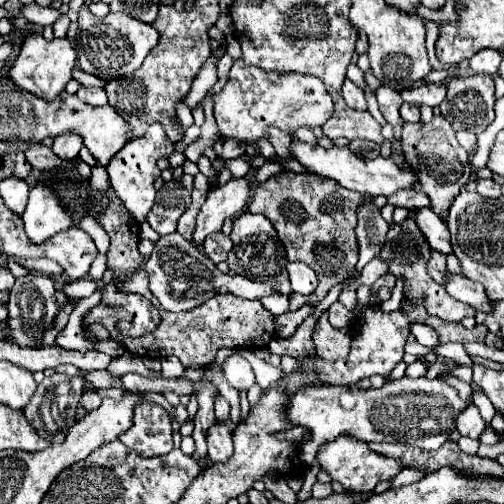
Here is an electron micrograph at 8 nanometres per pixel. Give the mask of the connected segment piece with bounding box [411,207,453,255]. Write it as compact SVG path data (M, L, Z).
M419 207L415 209L415 215L411 215L419 227L419 231L423 231L423 237L427 239L427 245L439 253L453 253L451 249L451 241L449 241L449 231L447 225L429 209L429 207Z

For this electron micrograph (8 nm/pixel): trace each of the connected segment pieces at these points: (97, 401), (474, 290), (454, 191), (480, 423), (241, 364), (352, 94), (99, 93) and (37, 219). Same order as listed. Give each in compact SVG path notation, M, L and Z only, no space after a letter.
M86 391L81 397L82 407L86 411L98 408L101 404L101 401L102 398L96 391Z
M447 271L447 283L445 283L445 291L453 297L459 299L461 303L467 303L471 307L475 307L477 311L491 311L491 301L485 295L485 289L481 287L481 283L475 283L471 279L467 279L465 275L455 275L451 271Z
M431 123L431 125L419 125L419 131L423 135L413 137L413 131L409 127L403 129L403 141L401 141L403 157L411 165L415 175L419 175L419 185L423 193L427 193L427 197L431 199L431 209L445 221L453 199L471 179L473 167L469 161L469 153L457 143L455 131L451 127L439 127Z
M473 403L459 413L455 425L457 425L457 431L459 431L463 437L471 437L471 439L479 439L479 435L481 435L483 429L487 427L485 421L483 421L481 415L479 415L479 409L477 409Z
M229 355L221 369L223 369L229 385L233 385L235 389L249 389L255 383L251 365L239 355Z
M345 79L343 83L343 99L349 107L353 109L359 109L359 111L365 111L367 109L367 103L365 103L365 95L363 95L363 89L357 87L353 81Z
M81 87L75 95L83 103L89 103L89 105L105 105L107 103L107 95L101 87Z
M41 181L29 191L29 201L23 213L25 231L33 243L43 243L57 231L69 229L73 213L65 209L51 183Z

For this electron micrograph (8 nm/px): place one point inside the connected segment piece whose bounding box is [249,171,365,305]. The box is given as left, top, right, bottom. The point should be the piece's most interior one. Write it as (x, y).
(315, 219)

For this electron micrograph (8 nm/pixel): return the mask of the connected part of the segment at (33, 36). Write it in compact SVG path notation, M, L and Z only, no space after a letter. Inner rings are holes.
M27 31L25 39L21 43L21 51L17 55L17 59L13 61L11 69L9 69L9 79L13 83L17 83L21 89L31 91L33 95L41 97L41 99L55 99L65 85L71 81L71 71L77 63L77 51L73 47L73 43L69 39L53 39L53 41L45 41L41 33L35 31Z

